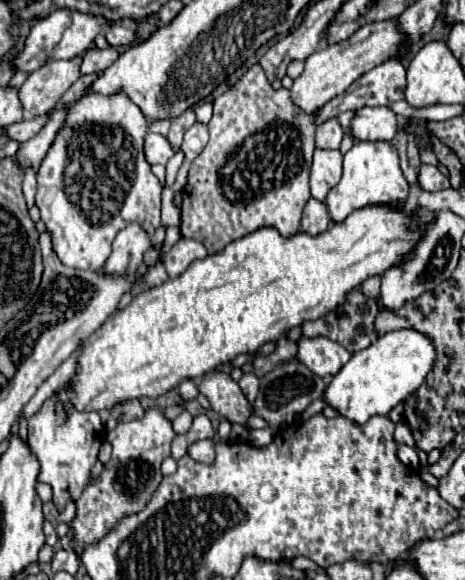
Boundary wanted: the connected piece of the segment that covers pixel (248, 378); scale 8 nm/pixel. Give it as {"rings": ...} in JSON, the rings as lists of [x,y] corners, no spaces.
{"rings":[[[253,372],[243,374],[243,376],[241,376],[241,380],[239,380],[239,386],[241,386],[241,390],[243,390],[245,398],[253,404],[255,396],[257,396],[257,392],[259,392],[259,378],[257,378]]]}

